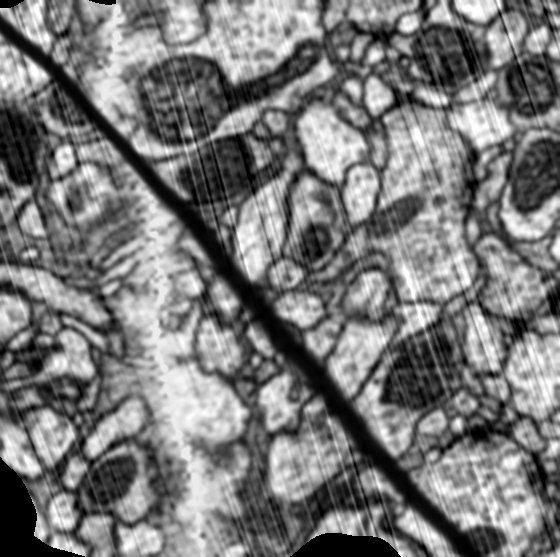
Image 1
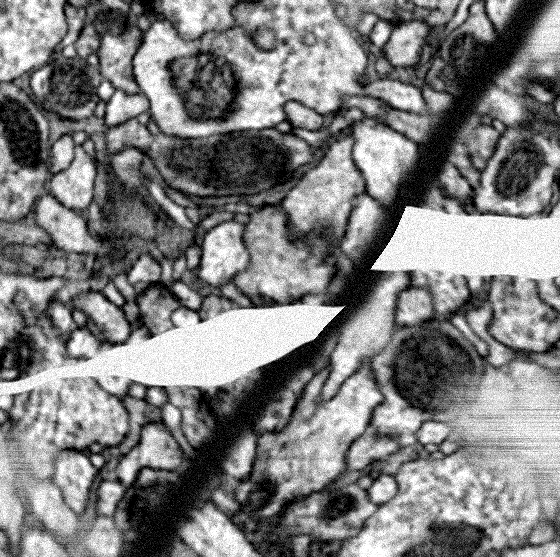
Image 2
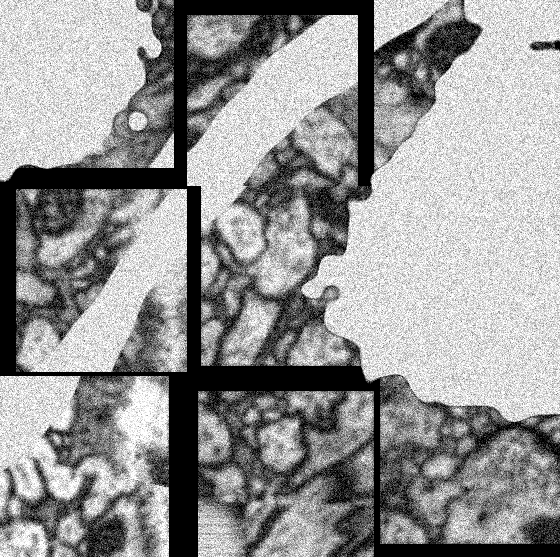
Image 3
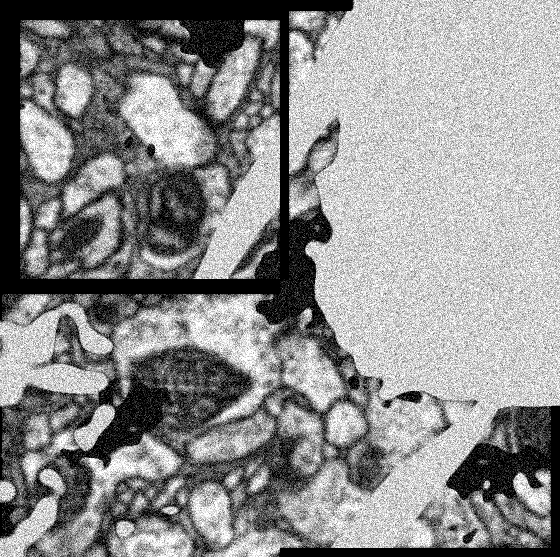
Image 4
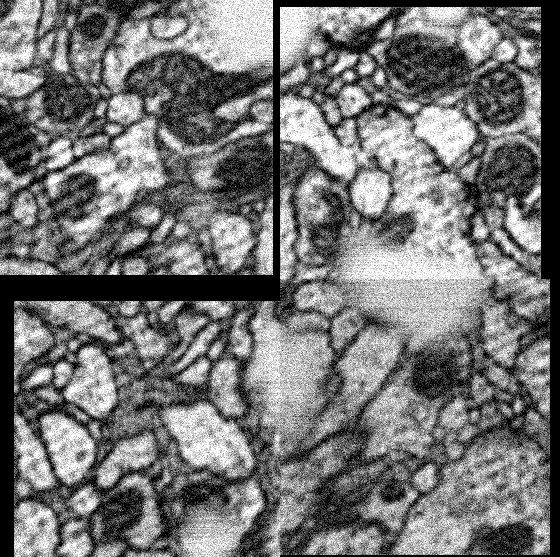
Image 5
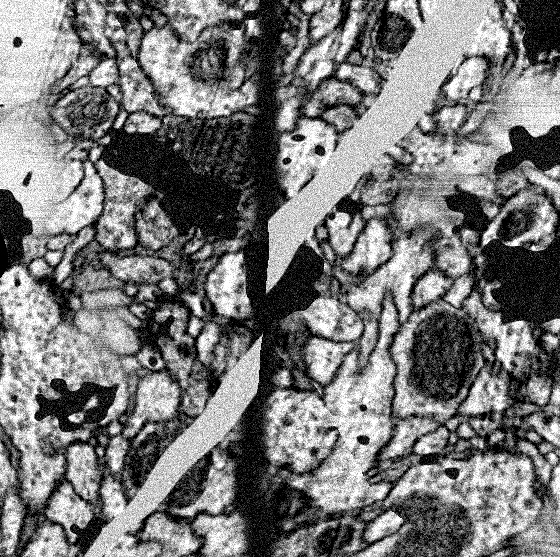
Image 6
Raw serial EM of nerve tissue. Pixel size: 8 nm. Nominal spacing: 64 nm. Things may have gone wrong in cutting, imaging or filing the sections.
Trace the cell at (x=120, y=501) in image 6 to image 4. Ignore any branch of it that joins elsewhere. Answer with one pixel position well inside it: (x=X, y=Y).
(x=37, y=253)

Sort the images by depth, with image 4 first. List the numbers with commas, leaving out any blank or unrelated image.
4, 3, 5, 1, 2, 6

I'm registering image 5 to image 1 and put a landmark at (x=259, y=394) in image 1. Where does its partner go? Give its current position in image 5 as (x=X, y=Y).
(x=272, y=448)

